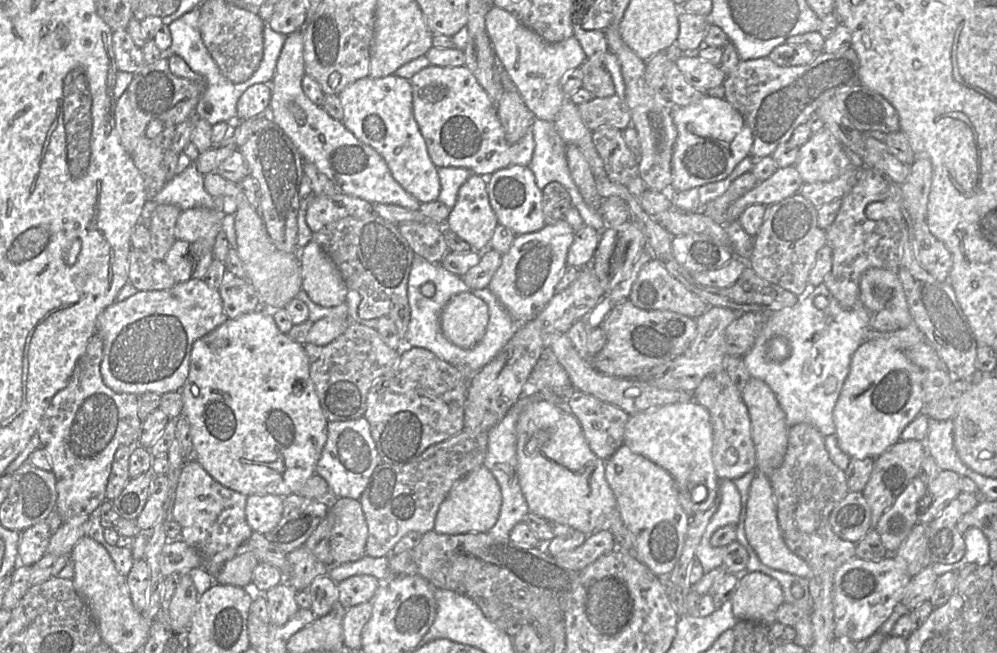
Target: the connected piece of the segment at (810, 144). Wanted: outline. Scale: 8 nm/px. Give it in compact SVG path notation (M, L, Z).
M823 128L799 148L796 162L804 184L829 182L840 177L851 161L844 147L832 133Z

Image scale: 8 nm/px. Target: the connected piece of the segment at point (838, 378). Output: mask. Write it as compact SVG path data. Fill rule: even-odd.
M825 283L815 287L806 299L799 300L793 307L759 312L766 313L763 327L753 347L743 356L749 375L764 381L771 388L785 414L789 428L806 423L814 426L824 437L835 436L833 410L848 375L851 358L866 340L871 316L875 313L871 313L861 304L852 309L843 309ZM818 296L824 296L828 300L825 309L818 309L814 305L814 299Z

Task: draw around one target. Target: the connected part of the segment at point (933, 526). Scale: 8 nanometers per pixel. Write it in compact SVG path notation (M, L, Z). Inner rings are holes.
M961 492L926 525L931 563L952 564L963 558L966 546L963 536L957 530L957 523L980 500L979 495Z

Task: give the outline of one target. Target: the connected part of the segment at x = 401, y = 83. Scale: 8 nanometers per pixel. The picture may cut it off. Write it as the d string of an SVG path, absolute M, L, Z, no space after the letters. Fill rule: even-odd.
M395 74L382 78L370 76L358 79L338 95L343 108L344 126L361 142L375 149L387 163L394 179L420 203L437 201L441 191L438 168L432 162L425 140L413 114L413 97L410 80Z

